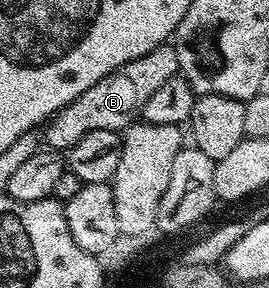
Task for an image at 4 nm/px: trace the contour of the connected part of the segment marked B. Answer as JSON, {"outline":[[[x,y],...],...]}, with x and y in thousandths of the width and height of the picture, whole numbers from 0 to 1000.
{"outline":[[[610,149],[580,174],[446,229],[409,250],[357,299],[327,299],[297,340],[283,340],[253,368],[238,368],[204,403],[167,427],[164,500],[186,521],[257,521],[327,451],[416,451],[454,458],[524,406],[535,354],[565,340],[576,313],[595,313],[625,271],[665,260],[654,174],[628,149]]]}

